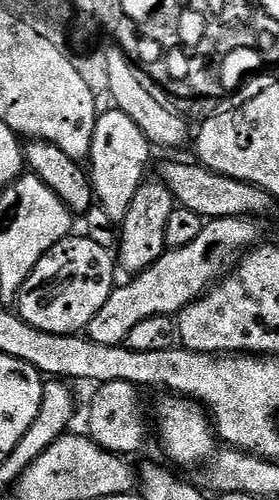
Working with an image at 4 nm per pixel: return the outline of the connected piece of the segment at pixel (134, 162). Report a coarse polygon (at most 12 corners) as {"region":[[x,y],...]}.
{"region":[[115,108],[88,137],[88,176],[120,223],[152,146]]}

